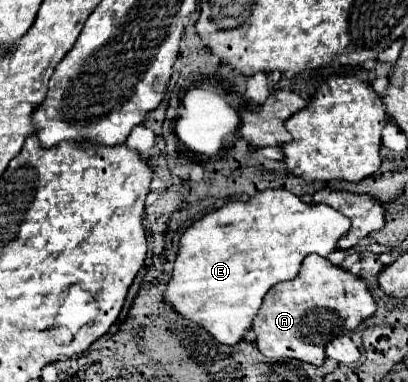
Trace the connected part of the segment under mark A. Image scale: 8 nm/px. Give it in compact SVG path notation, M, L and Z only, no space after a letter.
M308 255L294 279L278 283L266 293L252 329L256 331L256 345L262 355L266 355L270 359L290 357L290 359L300 359L300 361L312 363L312 365L322 365L324 347L336 335L346 335L346 333L354 331L364 319L372 317L374 311L376 311L376 301L374 301L364 277L352 275L350 271L330 263L328 259L324 259L320 255Z

